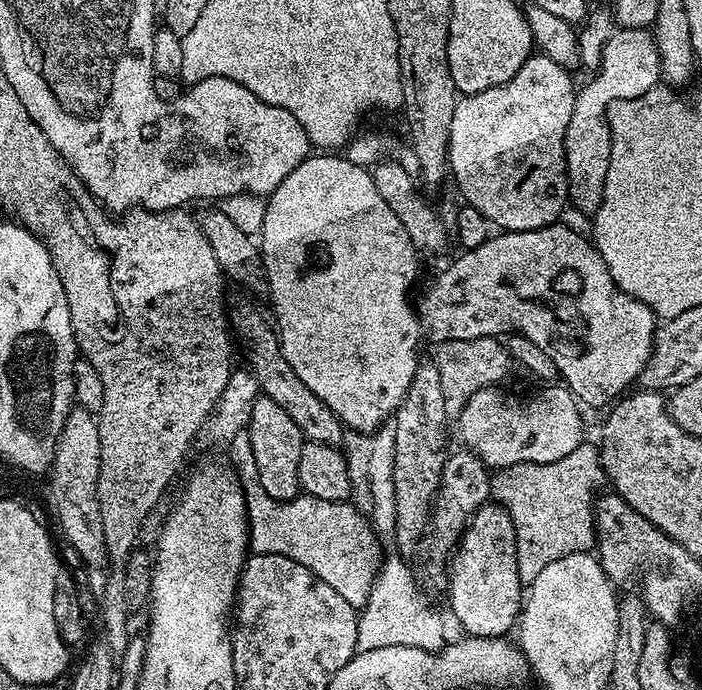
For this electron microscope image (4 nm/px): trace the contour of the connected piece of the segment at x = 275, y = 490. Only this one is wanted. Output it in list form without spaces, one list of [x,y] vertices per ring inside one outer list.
[[[262,394],[254,402],[246,431],[254,450],[254,463],[258,466],[258,482],[262,482],[262,490],[275,500],[292,500],[301,495],[298,458],[302,458],[302,446],[306,439],[293,419],[278,403]]]

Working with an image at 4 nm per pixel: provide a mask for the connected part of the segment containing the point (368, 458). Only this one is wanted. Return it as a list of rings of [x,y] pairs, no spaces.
[[[395,419],[384,421],[374,433],[358,433],[345,429],[341,449],[350,470],[351,501],[369,520],[377,535],[388,542],[396,535],[394,493],[394,436],[397,433]]]

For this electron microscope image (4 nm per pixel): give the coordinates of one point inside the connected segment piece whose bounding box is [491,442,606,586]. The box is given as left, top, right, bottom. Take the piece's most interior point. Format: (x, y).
(552, 505)

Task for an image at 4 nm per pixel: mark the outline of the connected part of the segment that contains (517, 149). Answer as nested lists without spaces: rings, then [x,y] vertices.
[[[529,56],[518,74],[502,86],[482,90],[473,96],[461,95],[456,102],[454,122],[450,122],[448,166],[463,199],[478,210],[489,225],[506,232],[533,232],[557,223],[568,204],[568,175],[564,161],[564,135],[570,126],[570,113],[578,91],[572,85],[573,73],[550,62],[550,58]]]

